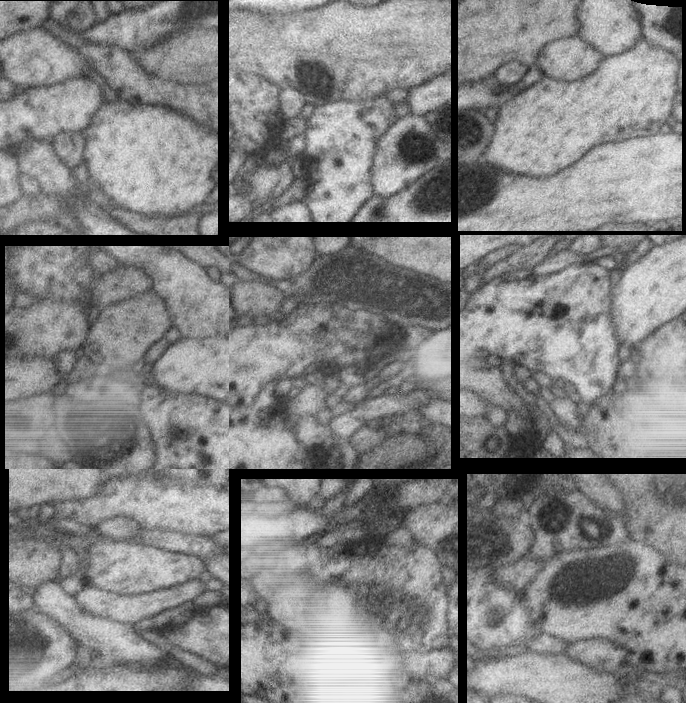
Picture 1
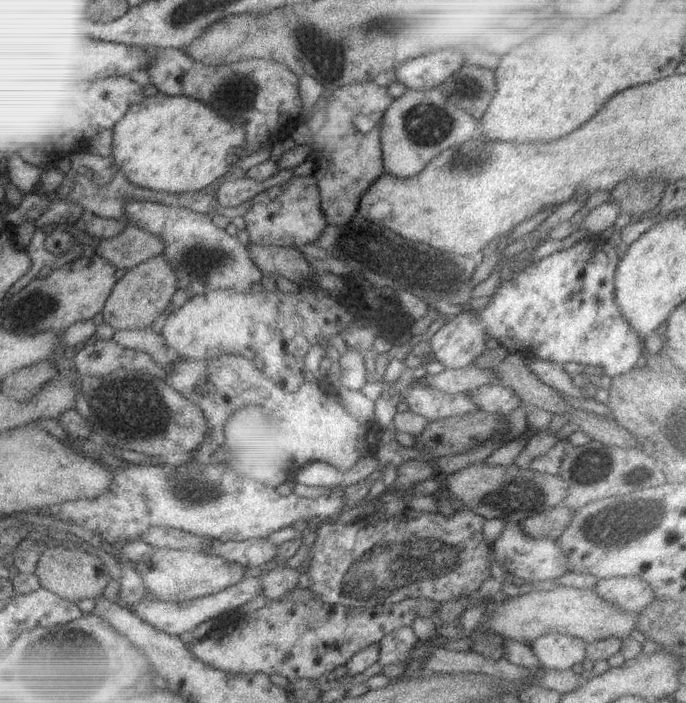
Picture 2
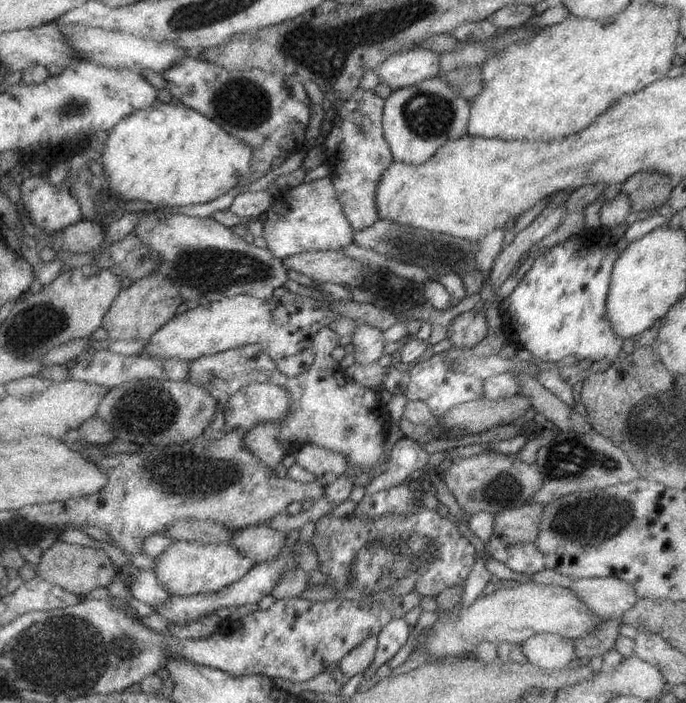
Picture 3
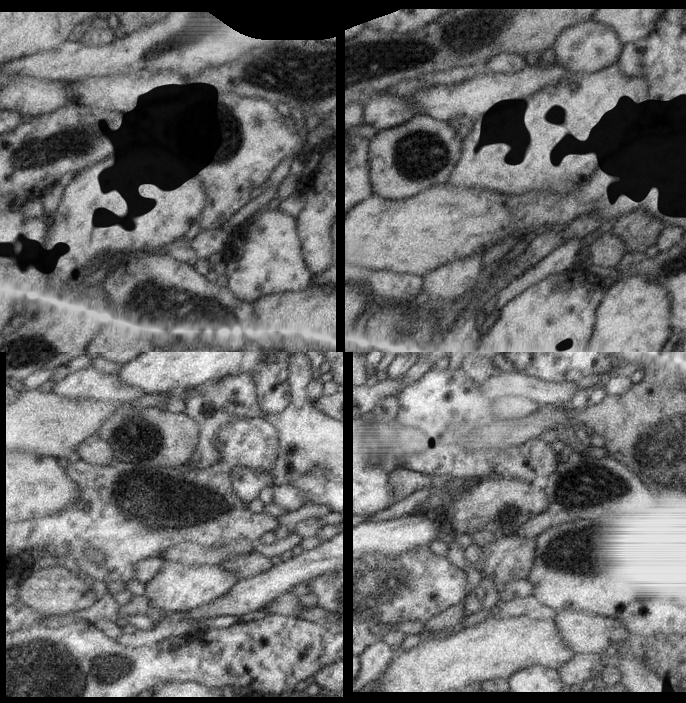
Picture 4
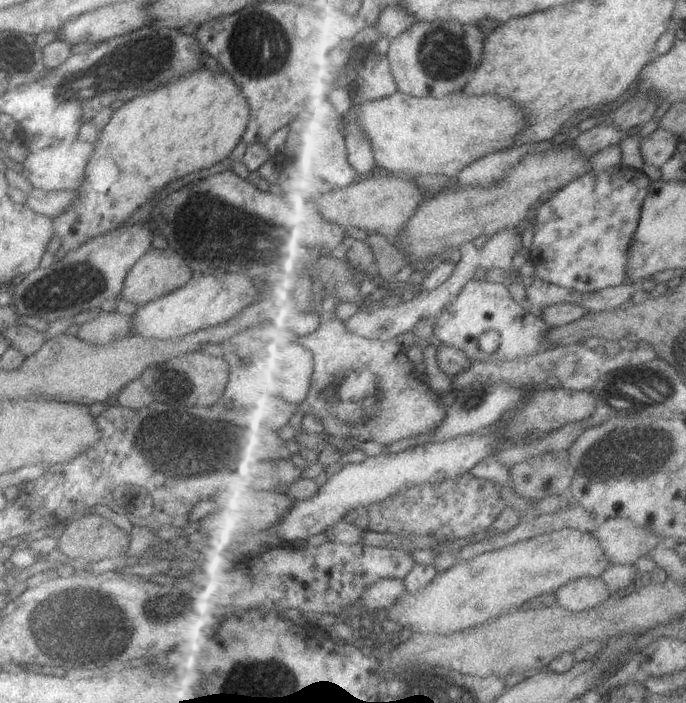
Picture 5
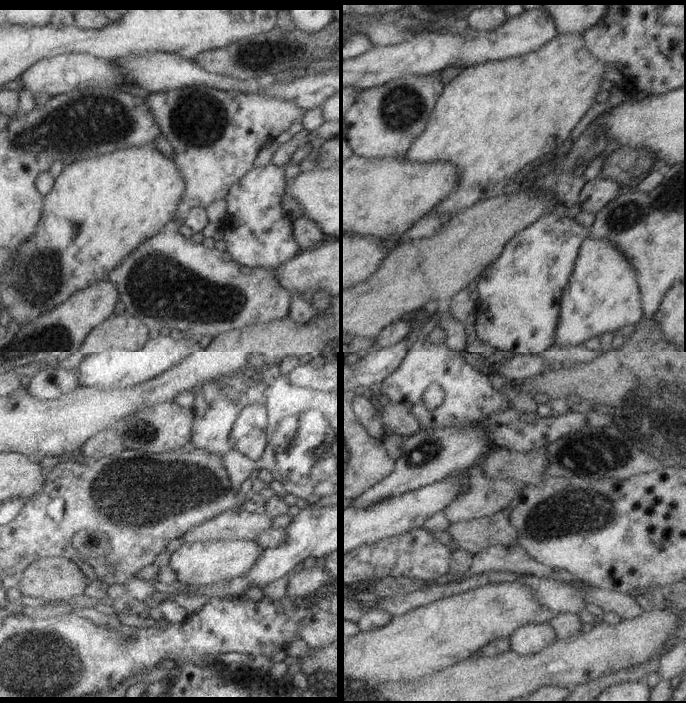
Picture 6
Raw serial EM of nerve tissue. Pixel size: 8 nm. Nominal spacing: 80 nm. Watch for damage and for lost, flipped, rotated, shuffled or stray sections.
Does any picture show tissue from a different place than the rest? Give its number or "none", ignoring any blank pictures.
none

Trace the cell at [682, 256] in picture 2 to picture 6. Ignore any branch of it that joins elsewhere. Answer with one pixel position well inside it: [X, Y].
[603, 293]

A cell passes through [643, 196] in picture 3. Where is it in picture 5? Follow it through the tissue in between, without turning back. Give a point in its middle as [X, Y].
[685, 120]

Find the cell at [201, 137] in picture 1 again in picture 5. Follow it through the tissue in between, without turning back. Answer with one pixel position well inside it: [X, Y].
[199, 119]

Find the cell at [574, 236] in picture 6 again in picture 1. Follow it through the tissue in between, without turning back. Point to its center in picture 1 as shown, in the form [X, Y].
[560, 323]

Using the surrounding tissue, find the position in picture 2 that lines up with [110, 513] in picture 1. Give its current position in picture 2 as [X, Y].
[141, 518]

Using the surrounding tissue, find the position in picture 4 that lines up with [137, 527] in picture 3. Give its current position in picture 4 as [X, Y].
[119, 548]

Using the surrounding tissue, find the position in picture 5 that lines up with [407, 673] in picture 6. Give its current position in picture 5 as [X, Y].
[450, 628]

